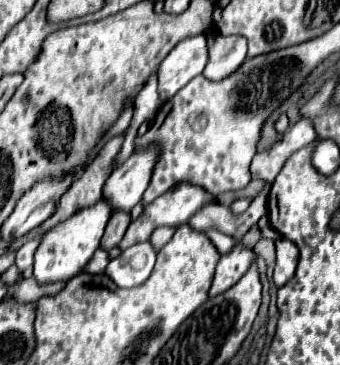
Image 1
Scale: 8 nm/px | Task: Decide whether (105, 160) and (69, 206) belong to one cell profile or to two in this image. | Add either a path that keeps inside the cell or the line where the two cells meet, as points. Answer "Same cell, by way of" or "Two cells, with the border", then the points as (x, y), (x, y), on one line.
Same cell, by way of (69, 203)

